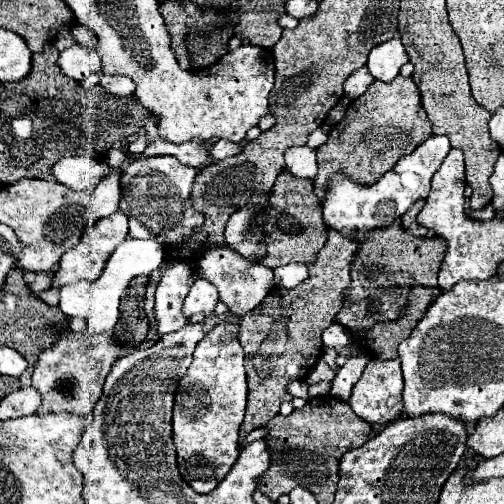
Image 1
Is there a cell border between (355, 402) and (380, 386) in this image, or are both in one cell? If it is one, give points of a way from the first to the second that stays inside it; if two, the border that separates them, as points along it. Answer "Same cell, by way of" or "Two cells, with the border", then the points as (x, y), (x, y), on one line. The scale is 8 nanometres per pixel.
Same cell, by way of (358, 393)

